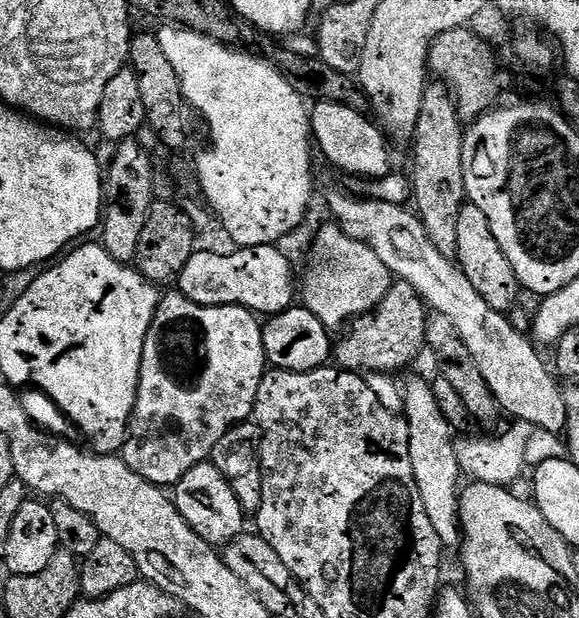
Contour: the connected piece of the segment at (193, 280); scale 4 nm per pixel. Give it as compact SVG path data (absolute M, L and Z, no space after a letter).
M275 244L237 248L232 255L194 251L179 275L179 294L203 307L240 306L262 317L278 315L293 306L294 275L289 259Z

